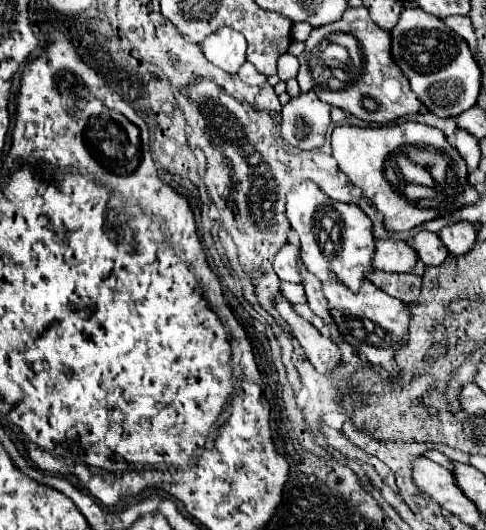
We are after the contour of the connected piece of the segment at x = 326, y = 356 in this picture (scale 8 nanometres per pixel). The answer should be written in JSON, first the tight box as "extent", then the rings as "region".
{"extent":[272,293,340,373],"region":[[[276,293],[272,297],[272,301],[274,301],[276,311],[288,323],[290,335],[304,347],[308,361],[318,371],[326,373],[334,365],[340,363],[340,351],[338,351],[336,343],[330,337],[320,335],[320,331],[316,327],[312,327],[312,323],[308,323],[306,319],[300,319],[300,315],[296,315],[296,311],[292,311],[292,303],[288,303],[288,299],[282,293]]]}

